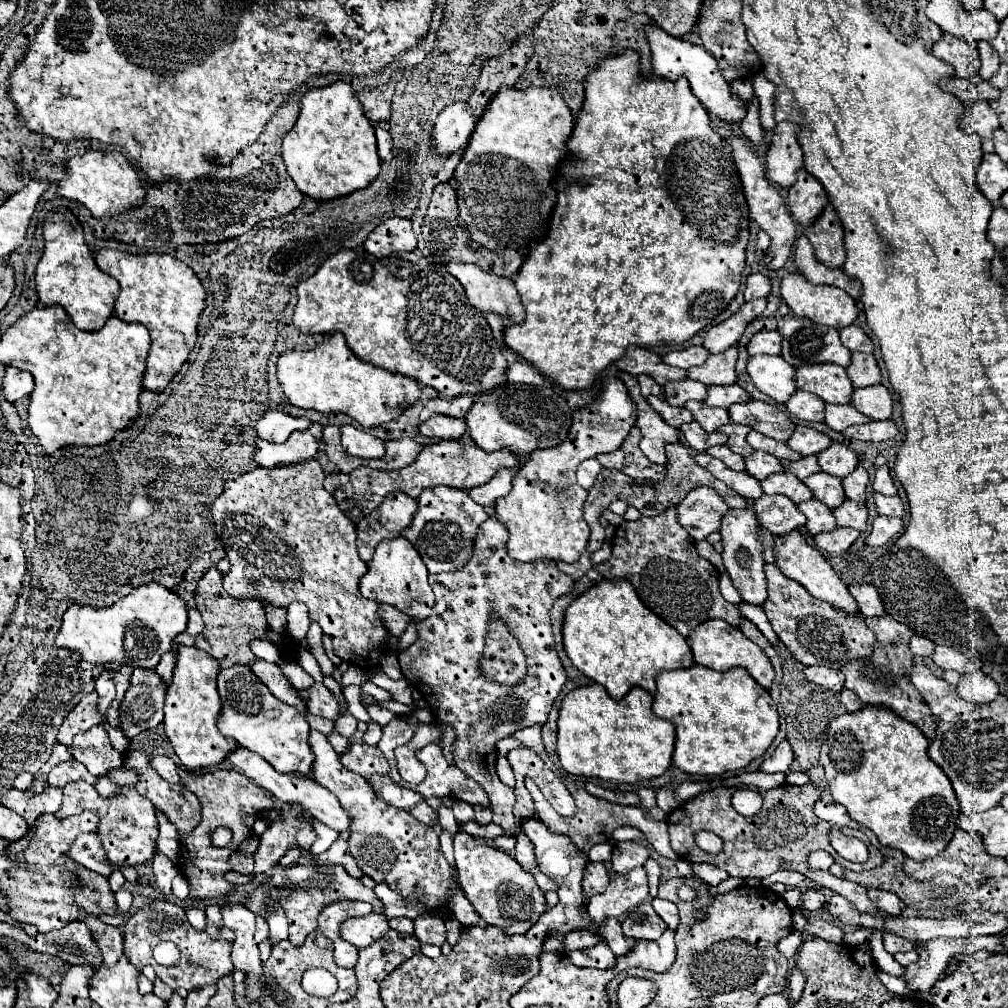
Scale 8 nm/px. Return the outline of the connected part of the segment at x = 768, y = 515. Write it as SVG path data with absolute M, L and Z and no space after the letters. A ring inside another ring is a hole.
M761 495L755 501L755 513L757 521L775 535L787 535L805 525L805 515L801 515L797 505L783 495Z

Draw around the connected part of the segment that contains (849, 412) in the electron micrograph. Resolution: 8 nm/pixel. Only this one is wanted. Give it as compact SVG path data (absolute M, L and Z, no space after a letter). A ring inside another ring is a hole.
M827 405L825 407L827 415L825 415L825 423L833 429L833 431L843 431L851 425L861 425L871 421L867 415L859 413L853 405Z

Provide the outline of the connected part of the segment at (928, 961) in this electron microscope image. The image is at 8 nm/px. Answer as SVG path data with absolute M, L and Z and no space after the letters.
M979 935L967 939L951 939L951 937L937 937L925 943L925 947L917 949L919 961L905 969L905 981L911 991L929 991L939 977L941 971L949 965L951 957L957 953L973 955L981 949L997 951L1001 947L1001 935Z

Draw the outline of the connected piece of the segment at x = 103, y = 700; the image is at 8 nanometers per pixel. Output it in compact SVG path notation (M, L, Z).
M105 671L103 675L99 675L99 679L95 681L95 691L97 691L97 695L99 695L99 705L97 705L97 709L99 709L101 713L105 713L105 709L107 709L109 703L111 703L111 699L115 697L115 685L113 685L113 681L111 681L111 671Z

